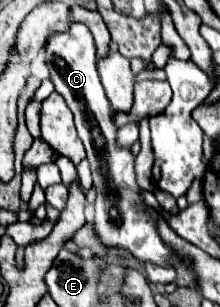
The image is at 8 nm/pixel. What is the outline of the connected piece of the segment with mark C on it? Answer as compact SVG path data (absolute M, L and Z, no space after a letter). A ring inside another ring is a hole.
M71 22L69 30L53 32L45 44L45 62L55 84L55 92L59 92L75 116L77 132L85 144L87 158L91 162L93 184L97 188L95 200L95 230L97 236L109 246L121 246L129 250L141 262L155 262L155 264L173 264L177 270L177 284L195 288L195 274L187 268L185 262L177 258L177 254L163 244L159 238L153 222L139 212L143 200L139 198L139 186L135 182L133 170L133 156L129 148L115 146L115 132L113 126L113 110L105 96L105 90L99 82L99 74L95 68L95 42L89 30L81 24Z

